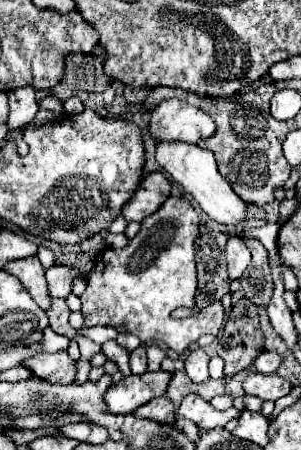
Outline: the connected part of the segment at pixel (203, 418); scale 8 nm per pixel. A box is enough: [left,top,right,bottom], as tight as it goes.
[177,394,239,430]

